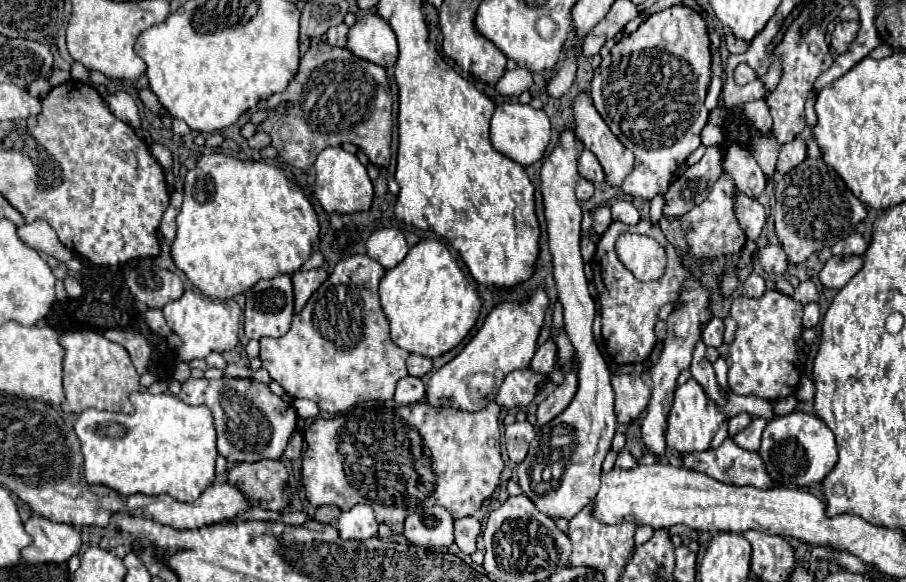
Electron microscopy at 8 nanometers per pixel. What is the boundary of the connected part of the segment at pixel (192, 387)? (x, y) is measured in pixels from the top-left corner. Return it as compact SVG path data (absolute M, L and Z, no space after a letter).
M189 379L181 385L179 397L189 405L205 405L209 407L215 419L215 431L219 435L219 455L225 457L229 463L255 463L261 459L281 459L289 437L297 427L297 411L285 403L281 397L273 395L267 385L257 383L253 379Z

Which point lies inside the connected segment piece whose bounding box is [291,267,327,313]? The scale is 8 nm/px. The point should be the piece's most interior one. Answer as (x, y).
(304, 282)

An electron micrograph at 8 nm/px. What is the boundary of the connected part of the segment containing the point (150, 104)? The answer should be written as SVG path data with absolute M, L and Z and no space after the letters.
M141 89L141 91L139 91L139 99L141 99L141 101L143 101L143 105L145 105L149 111L153 111L155 115L163 113L163 107L159 105L157 97L155 97L149 89Z

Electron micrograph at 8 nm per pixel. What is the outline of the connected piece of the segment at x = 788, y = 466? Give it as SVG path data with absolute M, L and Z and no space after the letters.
M793 411L769 421L763 431L759 455L763 457L769 475L777 483L789 487L809 487L815 481L823 481L837 463L837 447L831 429L817 415L807 415L803 411Z

